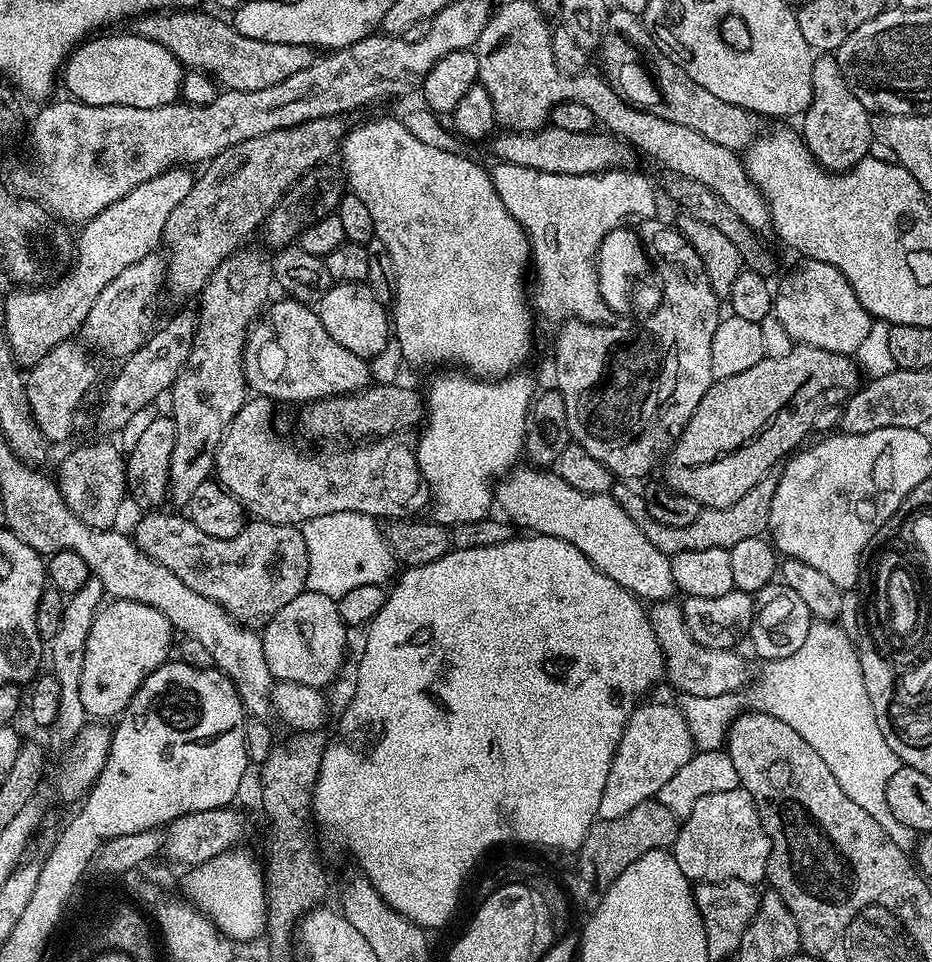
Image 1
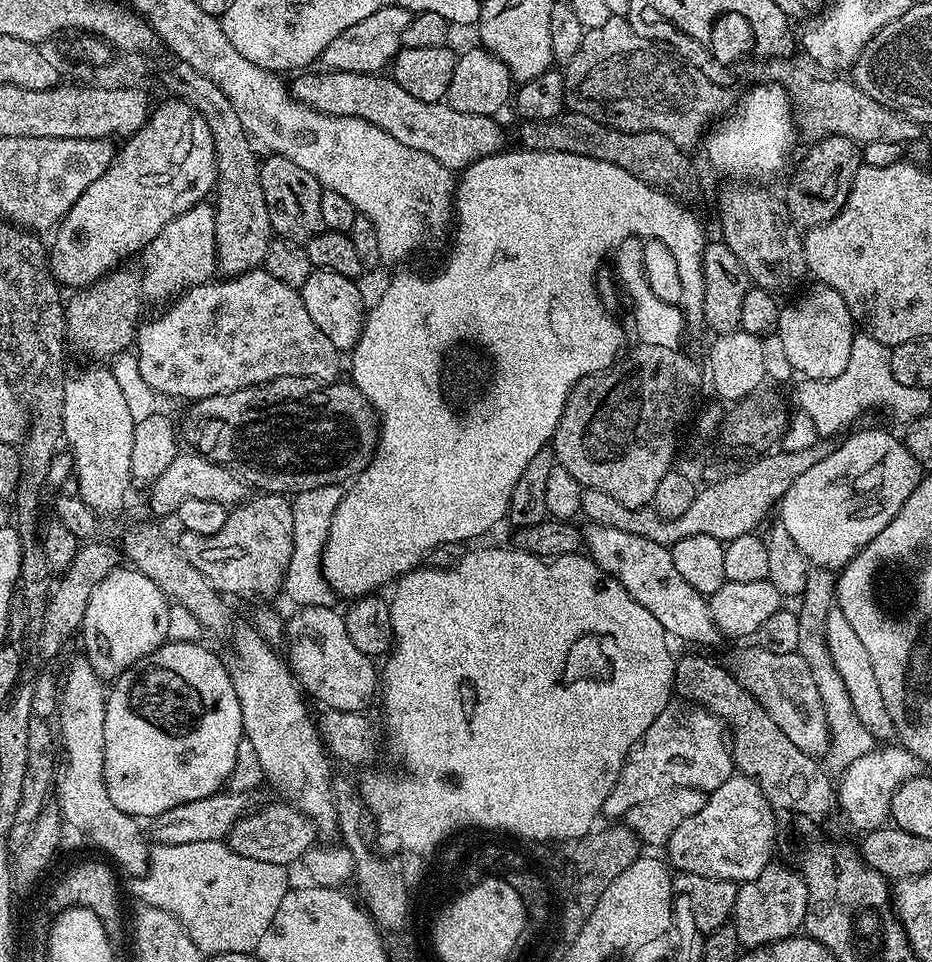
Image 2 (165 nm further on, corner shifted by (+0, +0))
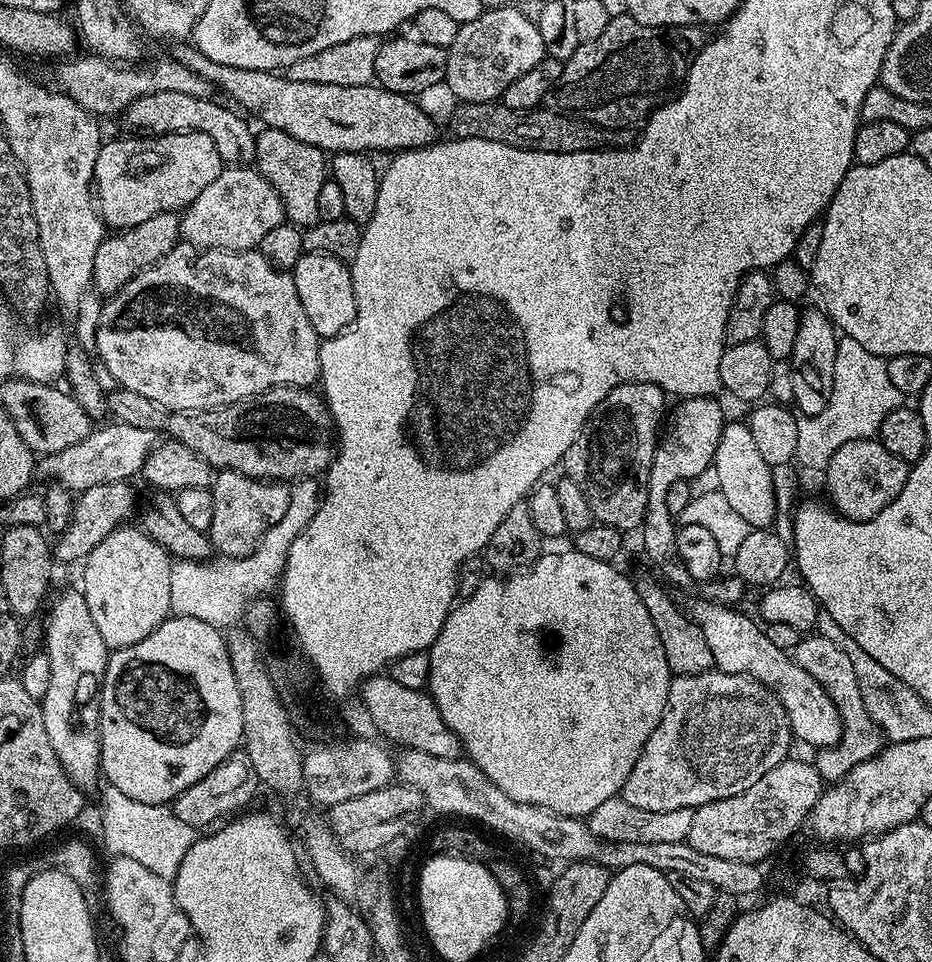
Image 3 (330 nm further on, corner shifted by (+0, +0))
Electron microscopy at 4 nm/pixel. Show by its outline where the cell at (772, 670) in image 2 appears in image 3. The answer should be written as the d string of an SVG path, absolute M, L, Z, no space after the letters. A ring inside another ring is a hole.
M817 634L805 635L794 649L794 659L810 678L814 678L826 690L836 709L840 712L840 721L844 729L840 735L840 743L835 748L821 748L815 753L814 763L821 781L839 782L854 766L872 759L881 748L885 747L886 740L880 728L871 720L858 690L858 681L854 678L853 665L848 655L829 639Z

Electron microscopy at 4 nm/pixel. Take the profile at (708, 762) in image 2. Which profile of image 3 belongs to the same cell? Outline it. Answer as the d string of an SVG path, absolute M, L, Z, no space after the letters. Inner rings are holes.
M719 670L678 676L668 685L662 718L658 718L654 734L646 738L646 746L642 746L642 754L638 754L634 770L630 770L630 778L626 778L622 795L630 806L638 806L638 810L695 810L722 798L734 798L734 794L742 794L742 790L750 790L762 774L789 759L792 744L792 723L784 707L771 690L758 681Z

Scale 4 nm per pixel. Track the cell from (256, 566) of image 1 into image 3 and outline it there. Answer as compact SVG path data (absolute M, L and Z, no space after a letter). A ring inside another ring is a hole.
M220 470L215 473L210 485L214 498L214 522L207 530L211 547L216 548L221 557L249 556L256 549L256 543L262 534L274 522L286 514L286 506L290 506L289 485L284 482L255 480L246 474Z

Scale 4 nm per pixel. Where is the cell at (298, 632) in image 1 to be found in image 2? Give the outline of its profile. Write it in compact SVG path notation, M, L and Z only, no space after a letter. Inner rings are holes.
M325 604L322 607L310 607L305 605L293 614L292 620L286 624L286 664L291 669L299 687L305 693L308 692L317 700L324 704L325 709L346 710L347 712L364 712L367 704L377 699L378 696L378 668L374 665L373 657L362 654L354 642L350 642L350 634L346 634L346 622L343 615L335 612L331 605Z

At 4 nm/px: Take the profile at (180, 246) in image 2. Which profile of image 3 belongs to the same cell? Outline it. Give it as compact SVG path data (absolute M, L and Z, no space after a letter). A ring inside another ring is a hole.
M224 166L218 178L183 209L180 235L201 250L222 248L225 252L247 252L259 249L262 237L282 223L285 223L282 202L259 170L252 166Z

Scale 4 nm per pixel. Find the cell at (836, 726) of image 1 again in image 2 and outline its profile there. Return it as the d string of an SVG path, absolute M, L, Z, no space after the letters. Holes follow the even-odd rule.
M809 567L805 590L798 600L800 610L798 609L797 646L800 656L806 658L810 670L814 674L814 682L818 686L820 696L824 699L830 733L830 747L826 753L827 763L829 765L832 763L837 770L843 770L848 768L856 758L862 758L864 754L871 752L874 747L874 739L871 732L866 730L866 727L862 726L862 722L858 720L858 715L855 714L854 706L850 702L850 695L846 692L846 686L843 685L842 678L835 669L827 649L824 627L827 615L836 602L836 577L837 573L831 568Z

